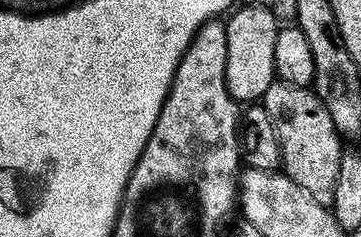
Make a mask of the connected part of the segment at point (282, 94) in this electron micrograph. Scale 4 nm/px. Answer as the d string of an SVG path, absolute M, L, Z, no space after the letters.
M281 81L268 85L268 93L262 95L260 105L268 117L272 117L272 125L280 141L281 170L296 181L300 189L308 189L320 205L330 207L336 193L336 172L340 169L340 157L344 150L344 139L332 121L332 113L328 113L318 94L310 87Z

